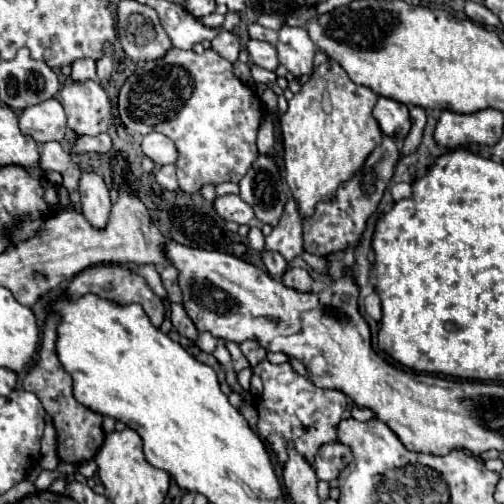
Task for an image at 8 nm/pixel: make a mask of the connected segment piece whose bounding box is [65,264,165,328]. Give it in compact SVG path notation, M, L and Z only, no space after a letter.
M95 264L95 266L89 266L85 268L83 272L79 272L75 278L71 278L67 290L65 290L65 298L69 300L79 300L81 296L87 296L87 294L95 294L95 296L101 296L101 298L107 298L107 300L113 300L117 304L141 304L147 318L151 320L153 326L161 326L163 318L165 318L165 306L161 302L161 298L149 288L147 280L123 266L109 266L109 264Z

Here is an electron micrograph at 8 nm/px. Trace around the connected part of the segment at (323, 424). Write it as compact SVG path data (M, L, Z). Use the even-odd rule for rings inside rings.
M265 360L257 364L253 372L261 376L263 388L265 388L259 400L259 408L257 408L259 436L271 442L281 464L287 460L285 446L291 440L295 442L297 452L303 454L307 462L313 462L313 456L321 444L337 440L337 424L347 406L347 396L341 390L329 390L329 388L315 386L309 378L295 374L289 362L281 366L273 366L271 362Z

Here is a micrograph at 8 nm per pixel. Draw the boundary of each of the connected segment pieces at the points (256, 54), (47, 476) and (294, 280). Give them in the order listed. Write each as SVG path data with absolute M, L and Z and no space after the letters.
M249 38L247 42L247 52L249 52L249 60L265 70L275 70L279 60L277 60L277 50L275 46L271 46L269 42L263 42L263 40L255 40L255 38Z
M43 470L34 482L37 492L48 490L51 483L55 479L59 478L60 476L61 475L57 470L54 470L54 471Z
M287 268L285 274L281 276L281 282L285 286L295 288L295 290L301 290L301 292L309 292L311 286L313 286L313 278L303 268Z

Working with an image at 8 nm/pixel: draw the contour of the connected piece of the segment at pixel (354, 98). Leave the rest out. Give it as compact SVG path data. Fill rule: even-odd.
M327 60L289 100L289 110L281 116L285 178L301 216L311 216L317 202L331 200L339 184L349 180L381 142L383 132L371 116L377 98L369 88L355 86L335 60Z

